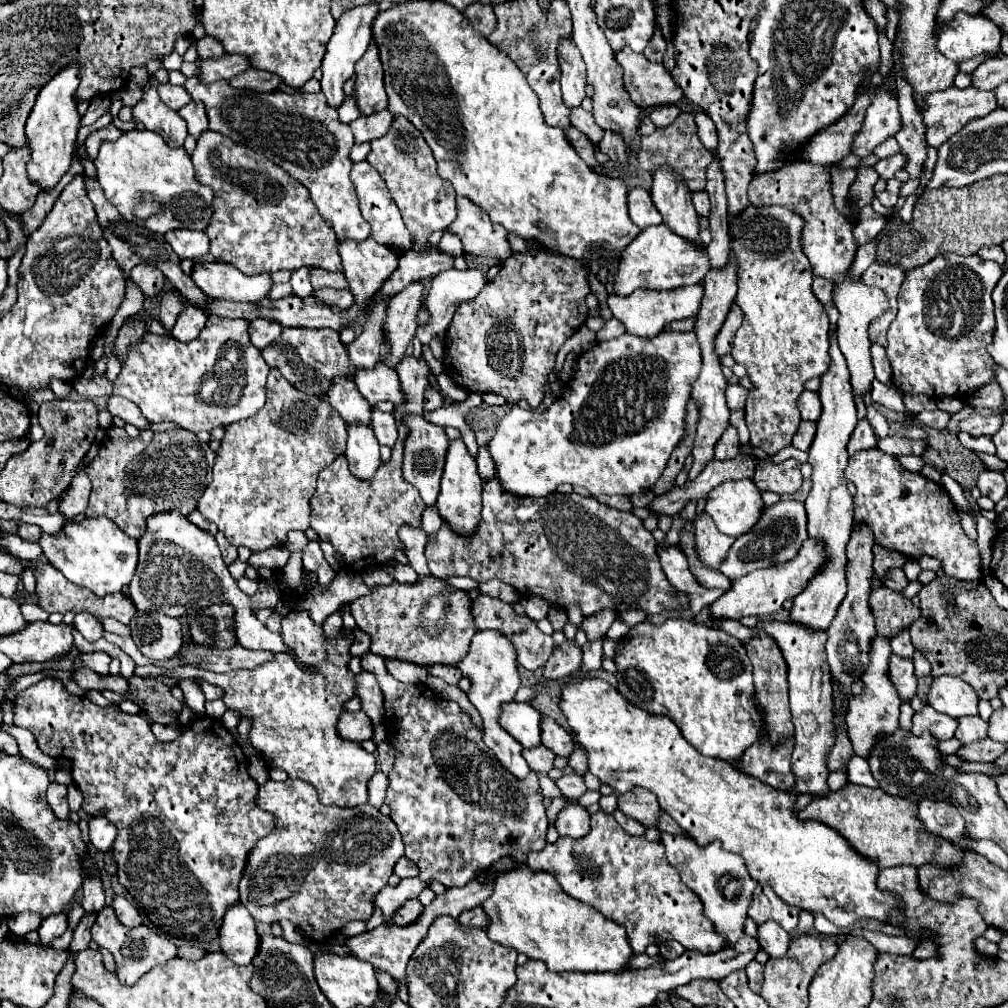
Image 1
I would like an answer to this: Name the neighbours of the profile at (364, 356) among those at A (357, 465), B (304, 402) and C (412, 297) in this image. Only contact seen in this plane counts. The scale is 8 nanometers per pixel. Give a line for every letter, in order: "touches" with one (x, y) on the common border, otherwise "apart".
A: apart
B: apart
C: touches (383, 334)

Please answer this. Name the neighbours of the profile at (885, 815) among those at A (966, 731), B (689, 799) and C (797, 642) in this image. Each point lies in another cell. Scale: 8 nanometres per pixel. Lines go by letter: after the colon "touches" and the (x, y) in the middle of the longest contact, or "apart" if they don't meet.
A: apart
B: touches (841, 837)
C: touches (822, 797)

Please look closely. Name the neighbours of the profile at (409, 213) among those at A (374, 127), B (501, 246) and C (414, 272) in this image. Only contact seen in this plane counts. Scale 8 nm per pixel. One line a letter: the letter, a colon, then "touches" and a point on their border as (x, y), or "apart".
A: touches (385, 132)
B: touches (456, 213)
C: touches (418, 251)

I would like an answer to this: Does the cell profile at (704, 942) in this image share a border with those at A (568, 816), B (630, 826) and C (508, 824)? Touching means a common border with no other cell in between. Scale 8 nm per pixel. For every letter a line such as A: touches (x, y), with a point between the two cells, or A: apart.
A: touches (580, 837)
B: touches (623, 828)
C: touches (534, 850)

